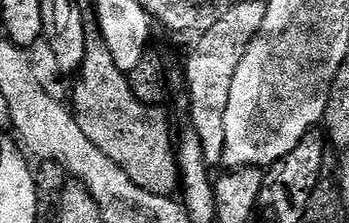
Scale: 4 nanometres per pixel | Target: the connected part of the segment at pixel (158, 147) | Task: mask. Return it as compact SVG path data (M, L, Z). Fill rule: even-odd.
M92 21L86 22L86 57L78 78L70 103L82 133L86 133L114 165L121 167L134 185L155 195L175 196L180 186L180 166L176 160L178 139L175 134L172 136L172 123L165 108L147 107L134 97L126 72L114 65L114 57L110 57L110 49L106 49L106 41Z

